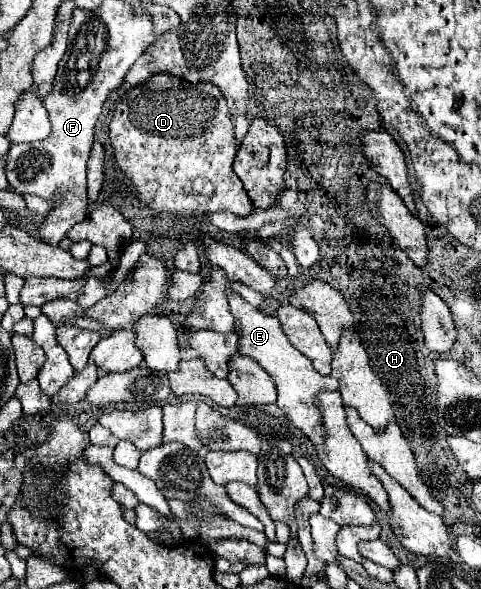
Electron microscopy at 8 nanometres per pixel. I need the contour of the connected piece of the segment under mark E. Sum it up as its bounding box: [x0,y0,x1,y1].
[228,289,338,445]

